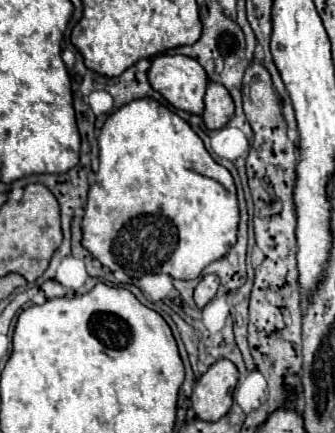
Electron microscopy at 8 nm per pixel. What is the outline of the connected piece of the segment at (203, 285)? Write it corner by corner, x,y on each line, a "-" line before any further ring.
205,275
201,277
199,285
195,287
195,303
199,309
203,309
217,293
219,289
219,277
217,275

